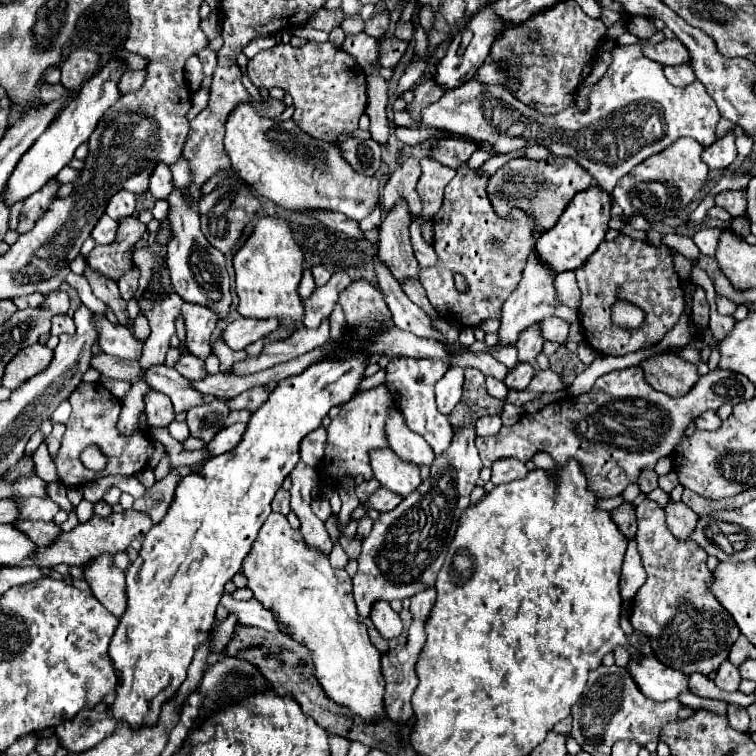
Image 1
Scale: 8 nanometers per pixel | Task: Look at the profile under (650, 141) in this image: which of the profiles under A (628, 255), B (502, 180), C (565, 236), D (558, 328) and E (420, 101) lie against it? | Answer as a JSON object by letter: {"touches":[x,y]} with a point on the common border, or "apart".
{"A":"apart","B":{"touches":[578,164]},"C":{"touches":[602,188]},"D":"apart","E":{"touches":[430,104]}}

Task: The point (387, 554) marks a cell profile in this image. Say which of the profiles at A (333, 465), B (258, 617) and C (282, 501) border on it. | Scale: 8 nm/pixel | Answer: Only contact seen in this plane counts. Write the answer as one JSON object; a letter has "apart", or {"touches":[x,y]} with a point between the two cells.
{"A":"apart","B":"apart","C":"apart"}

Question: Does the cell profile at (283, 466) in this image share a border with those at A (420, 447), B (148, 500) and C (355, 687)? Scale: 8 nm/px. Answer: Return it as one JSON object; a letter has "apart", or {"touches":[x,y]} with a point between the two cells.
{"A":"apart","B":{"touches":[170,503]},"C":{"touches":[253,542]}}

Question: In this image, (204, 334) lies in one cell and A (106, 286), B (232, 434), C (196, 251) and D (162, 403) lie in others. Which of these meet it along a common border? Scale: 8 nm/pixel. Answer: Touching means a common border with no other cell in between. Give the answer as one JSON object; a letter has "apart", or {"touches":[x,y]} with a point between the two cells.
{"A":"apart","B":"apart","C":{"touches":[203,306]},"D":"apart"}

